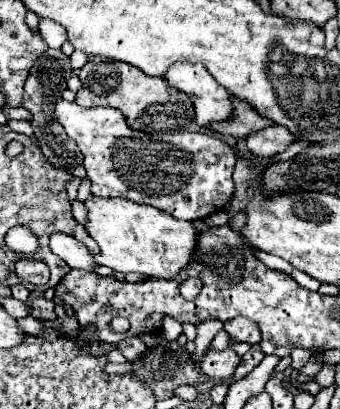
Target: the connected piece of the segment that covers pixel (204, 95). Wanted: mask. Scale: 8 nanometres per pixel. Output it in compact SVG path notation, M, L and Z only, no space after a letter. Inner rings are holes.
M173 65L173 69L169 69L163 79L191 97L199 125L233 119L235 109L229 93L217 85L217 81L203 65Z

